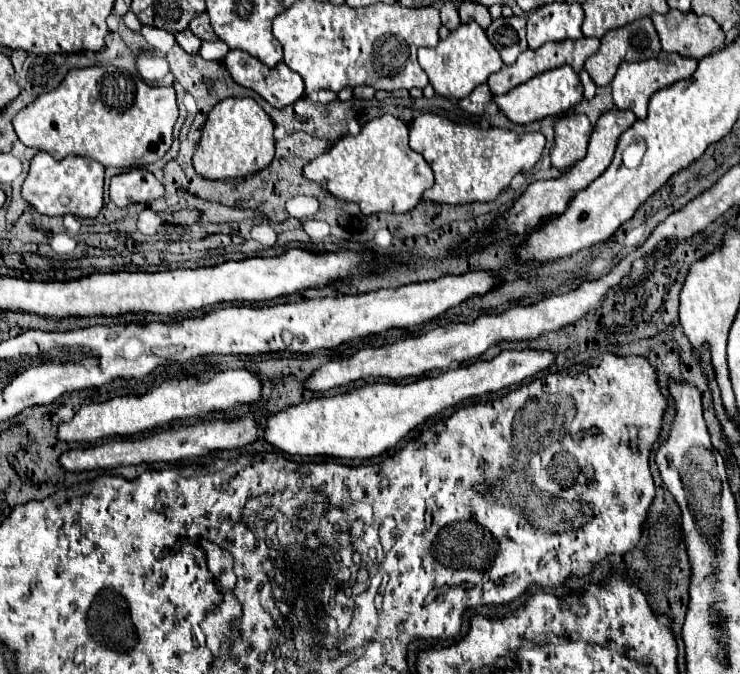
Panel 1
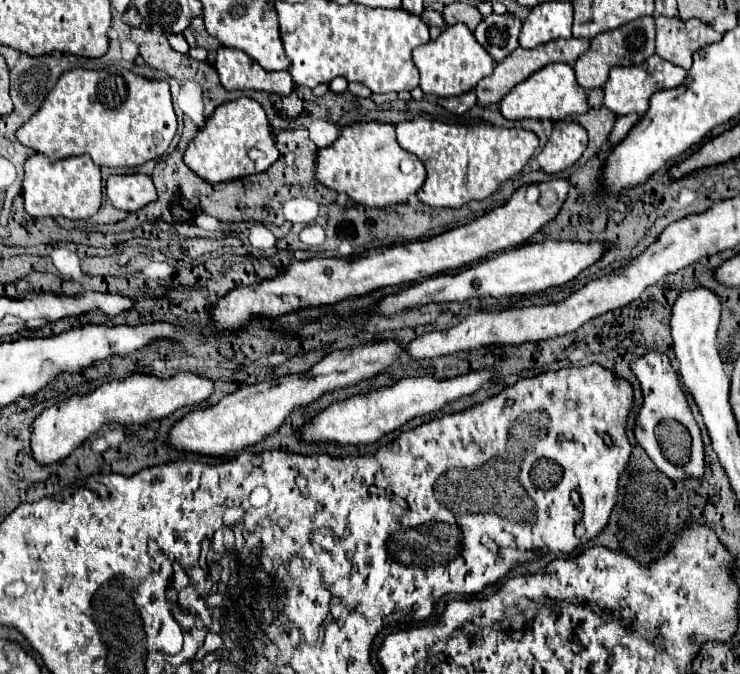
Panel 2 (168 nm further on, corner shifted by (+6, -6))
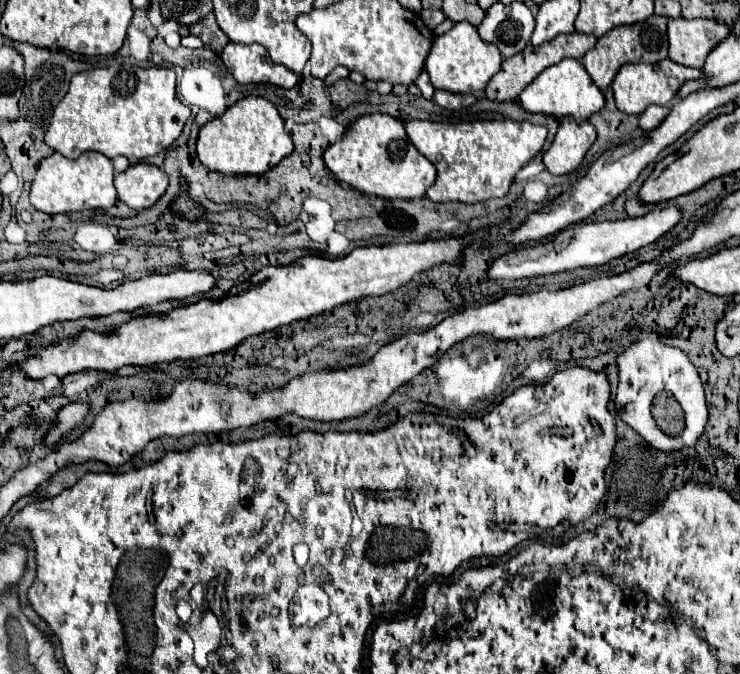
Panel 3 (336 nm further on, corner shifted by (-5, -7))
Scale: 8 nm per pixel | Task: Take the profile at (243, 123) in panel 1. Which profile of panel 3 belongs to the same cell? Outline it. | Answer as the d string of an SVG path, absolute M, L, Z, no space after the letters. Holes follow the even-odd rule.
M242 97L224 115L200 127L198 159L212 171L224 175L256 175L278 165L292 149L292 137L284 129L284 119L278 109L264 97Z

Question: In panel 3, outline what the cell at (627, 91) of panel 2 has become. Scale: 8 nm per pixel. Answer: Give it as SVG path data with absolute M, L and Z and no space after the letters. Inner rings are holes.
M664 59L656 65L644 65L644 63L628 63L622 65L612 81L612 89L614 89L614 99L616 99L616 107L628 115L640 115L646 111L648 105L656 103L656 105L668 105L676 95L678 89L684 81L690 79L698 79L702 75L700 69L690 69L684 65L678 65L670 59Z

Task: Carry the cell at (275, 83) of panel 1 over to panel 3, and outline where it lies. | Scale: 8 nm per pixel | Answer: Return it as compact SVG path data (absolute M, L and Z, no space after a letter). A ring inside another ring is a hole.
M228 43L222 49L220 59L230 69L234 79L242 85L272 83L290 89L298 83L298 75L294 71L286 69L280 63L274 63L268 51L256 43L250 45Z

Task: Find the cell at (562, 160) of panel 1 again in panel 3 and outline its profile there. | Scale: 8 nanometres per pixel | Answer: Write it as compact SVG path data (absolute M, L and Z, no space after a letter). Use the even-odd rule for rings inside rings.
M562 117L558 133L552 145L544 151L542 161L552 175L570 173L582 163L594 141L596 129L588 121L576 123L572 117Z

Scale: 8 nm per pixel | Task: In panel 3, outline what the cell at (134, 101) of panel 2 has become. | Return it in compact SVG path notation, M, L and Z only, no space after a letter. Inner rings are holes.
M112 65L112 67L104 67L104 69L90 69L90 71L84 71L84 73L78 73L78 75L72 77L68 93L64 95L64 99L54 109L54 115L52 115L48 133L46 133L46 143L54 151L62 153L68 159L76 159L84 151L98 151L98 153L104 153L110 159L114 159L116 155L126 155L130 161L144 161L144 159L148 159L152 155L158 155L160 151L168 149L180 137L182 127L184 127L184 123L186 123L188 117L190 117L190 109L186 105L182 105L180 99L178 99L178 95L176 95L176 73L172 69L166 69L166 67L146 67L144 69L144 67L138 67L138 65Z

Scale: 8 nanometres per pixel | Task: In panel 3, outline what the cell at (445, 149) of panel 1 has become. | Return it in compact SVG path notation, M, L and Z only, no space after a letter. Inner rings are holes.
M414 119L406 123L406 133L416 149L436 165L436 181L426 195L434 203L462 201L480 203L492 197L504 197L514 175L540 153L546 141L546 127L528 121L492 119L492 121L462 121L462 123L434 123Z

